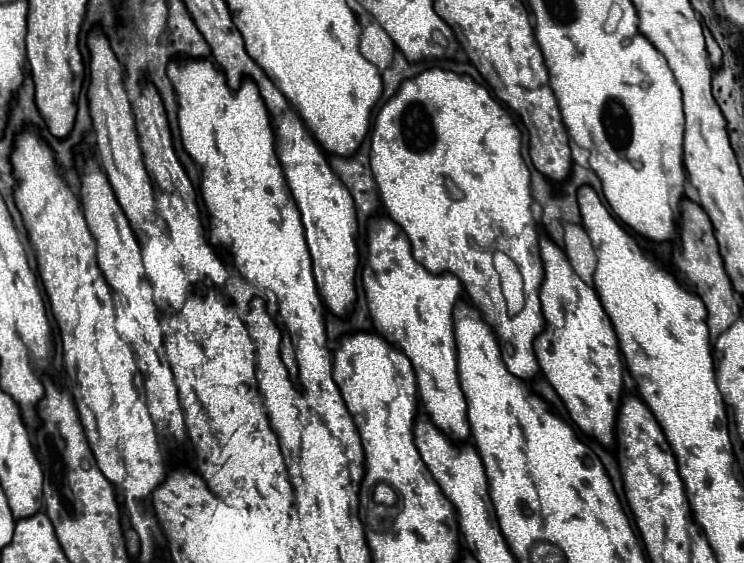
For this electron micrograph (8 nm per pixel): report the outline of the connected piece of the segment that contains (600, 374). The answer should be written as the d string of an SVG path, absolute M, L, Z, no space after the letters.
M540 229L540 255L544 263L540 303L546 319L544 331L534 339L540 369L566 403L576 425L602 445L612 447L616 413L622 399L622 361L612 323L596 291L574 273L566 253L544 229Z

